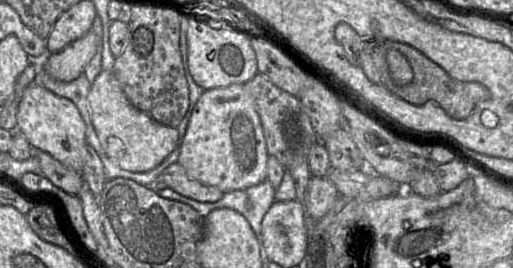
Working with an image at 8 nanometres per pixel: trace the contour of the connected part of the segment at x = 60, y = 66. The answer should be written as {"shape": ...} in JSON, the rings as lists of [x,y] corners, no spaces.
{"shape":[[[89,31],[63,50],[48,54],[44,70],[56,81],[71,82],[84,73],[97,48],[98,38]]]}

